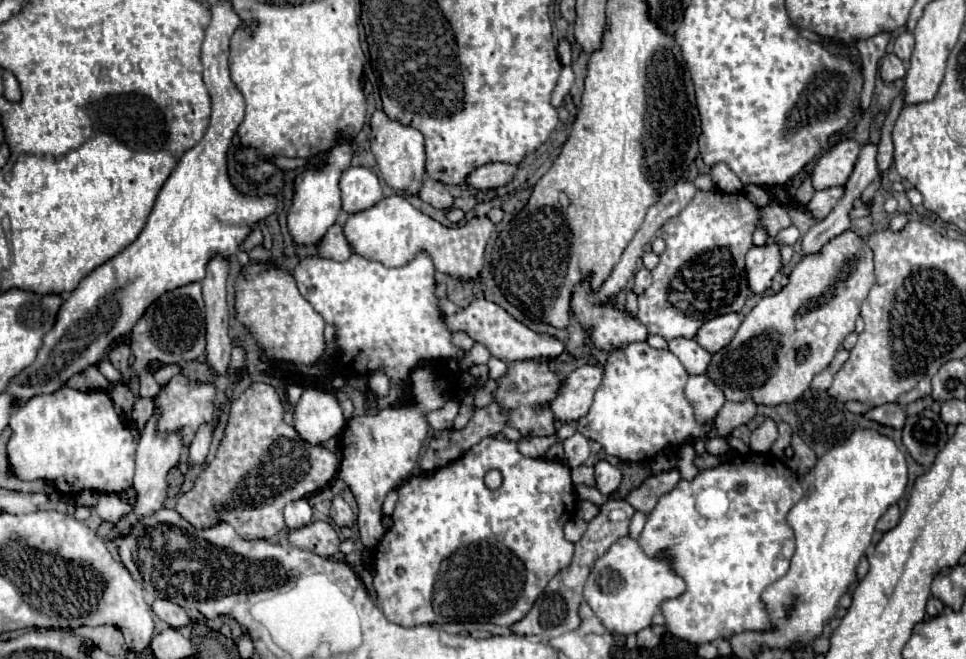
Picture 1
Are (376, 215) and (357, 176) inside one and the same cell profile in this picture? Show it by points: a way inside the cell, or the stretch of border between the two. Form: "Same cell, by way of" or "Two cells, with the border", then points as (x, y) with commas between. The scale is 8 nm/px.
Two cells, with the border (350, 215), (371, 208), (371, 206), (380, 202), (384, 197)

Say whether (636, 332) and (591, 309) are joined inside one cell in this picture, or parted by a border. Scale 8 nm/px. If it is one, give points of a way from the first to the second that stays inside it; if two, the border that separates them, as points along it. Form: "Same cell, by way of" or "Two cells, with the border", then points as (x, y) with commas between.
Same cell, by way of (611, 325)

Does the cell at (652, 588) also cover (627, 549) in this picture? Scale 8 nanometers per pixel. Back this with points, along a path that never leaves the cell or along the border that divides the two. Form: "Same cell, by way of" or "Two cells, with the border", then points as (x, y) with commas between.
Same cell, by way of (643, 578)

